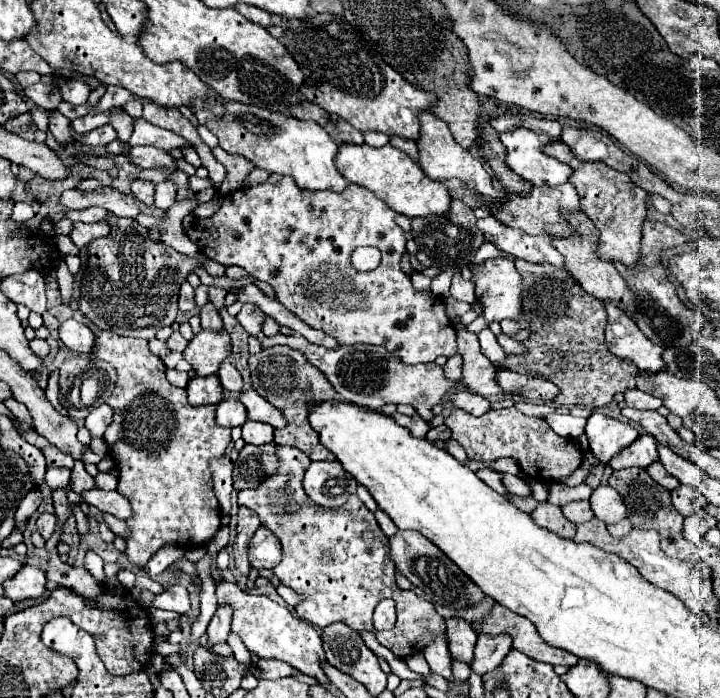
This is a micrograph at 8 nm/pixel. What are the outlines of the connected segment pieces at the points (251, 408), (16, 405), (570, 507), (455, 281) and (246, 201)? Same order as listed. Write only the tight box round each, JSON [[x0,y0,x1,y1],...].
[[238,389,286,429],[4,399,32,425],[562,501,594,525],[450,272,476,305],[184,177,458,365]]

